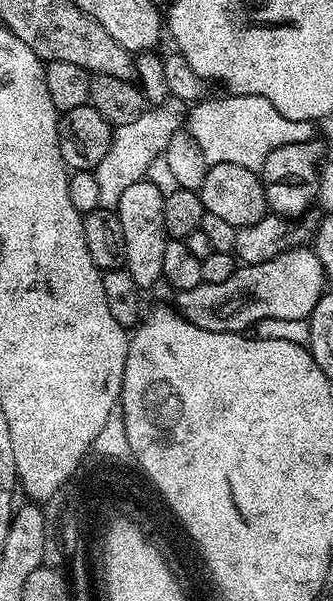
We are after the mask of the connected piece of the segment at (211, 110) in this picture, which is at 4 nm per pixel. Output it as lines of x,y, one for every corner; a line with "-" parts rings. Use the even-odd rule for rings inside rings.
235,94
224,97
206,97
187,110
187,131
199,144
210,166
239,164
239,168
260,172
267,163
267,156
275,149
296,142
314,141
314,123
283,116
283,112
279,112
271,100
263,100
263,96

